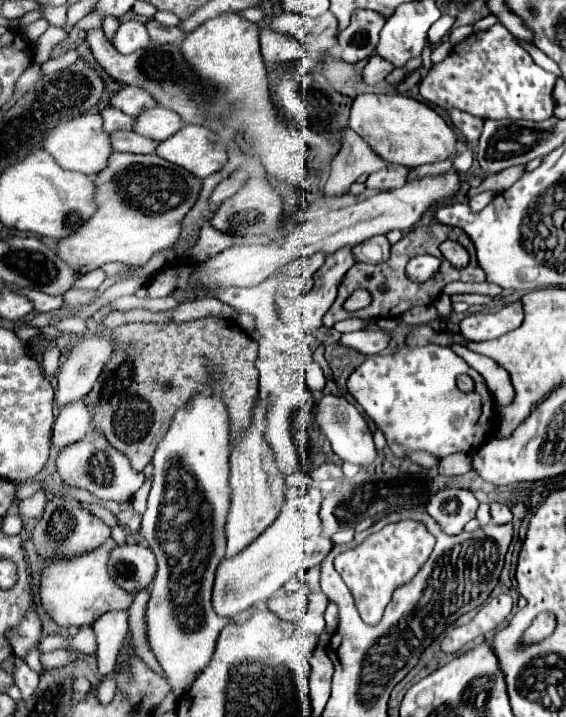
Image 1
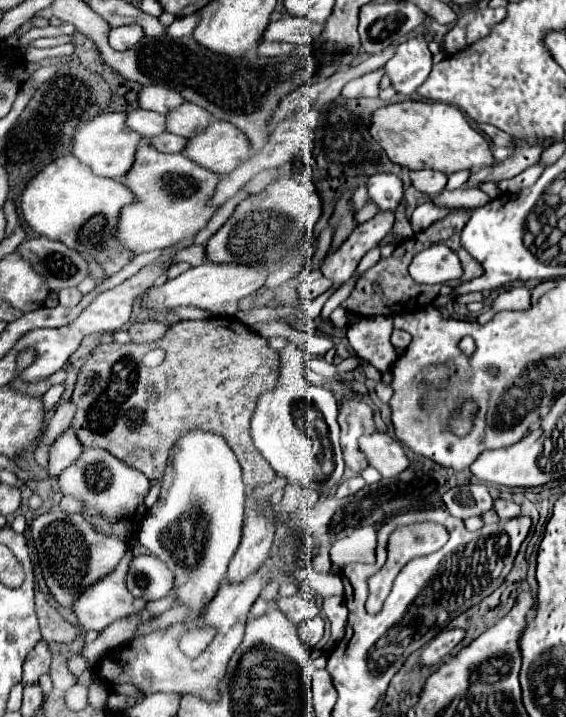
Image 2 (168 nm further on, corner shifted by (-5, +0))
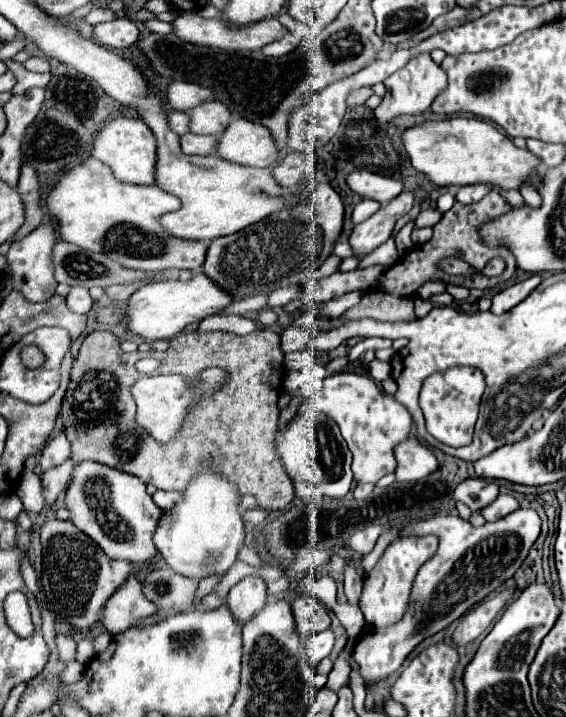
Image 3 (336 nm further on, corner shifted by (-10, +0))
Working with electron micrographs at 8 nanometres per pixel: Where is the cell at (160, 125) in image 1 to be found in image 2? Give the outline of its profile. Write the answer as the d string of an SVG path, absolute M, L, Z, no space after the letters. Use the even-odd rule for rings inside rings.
M184 102L166 114L166 132L188 140L192 138L192 134L198 134L198 130L204 130L210 120L212 118L210 114L206 114L206 110L194 106L192 102Z

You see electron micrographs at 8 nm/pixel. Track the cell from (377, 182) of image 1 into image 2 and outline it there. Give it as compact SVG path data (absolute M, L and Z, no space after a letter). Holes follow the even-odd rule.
M380 172L370 176L366 184L368 184L368 196L378 204L378 208L396 214L404 196L402 180L392 172Z

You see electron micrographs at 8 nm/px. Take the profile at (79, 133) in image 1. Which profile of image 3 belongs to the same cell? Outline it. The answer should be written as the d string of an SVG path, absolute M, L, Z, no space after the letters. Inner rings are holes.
M115 118L103 126L95 138L91 156L105 162L115 178L127 184L155 184L155 164L157 164L157 142L151 128L141 118Z

